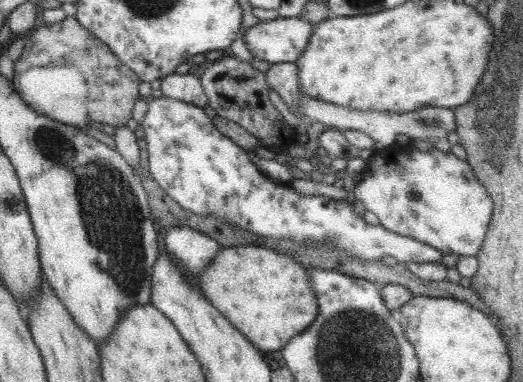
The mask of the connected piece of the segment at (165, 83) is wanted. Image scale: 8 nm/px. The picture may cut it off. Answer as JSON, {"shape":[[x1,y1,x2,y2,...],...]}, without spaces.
{"shape":[[191,74,166,75,160,80,160,88,162,97,189,102,194,106,207,106,206,95,202,90,199,78]]}

